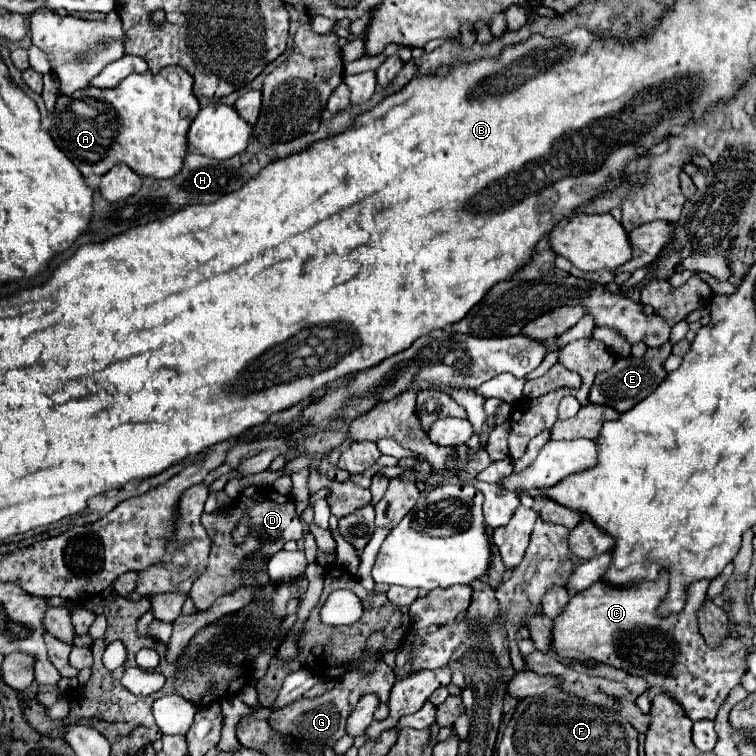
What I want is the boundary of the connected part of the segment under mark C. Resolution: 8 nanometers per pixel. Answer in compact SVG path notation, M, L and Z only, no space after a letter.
M660 572L654 582L634 582L630 586L612 586L608 582L596 582L590 588L578 592L566 606L566 610L554 620L554 650L562 658L598 660L640 676L650 690L664 688L668 696L682 704L684 712L692 720L714 720L720 704L728 692L740 684L746 672L748 648L738 638L724 638L716 648L704 642L698 630L696 610L704 602L710 580L696 580L686 590L686 606L678 614L660 614L660 604L668 594L670 576Z

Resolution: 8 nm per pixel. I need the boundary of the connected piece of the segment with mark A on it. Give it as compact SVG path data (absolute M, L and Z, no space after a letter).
M168 66L158 74L152 74L150 70L144 74L132 74L112 90L84 88L72 96L60 96L52 114L50 136L56 146L78 166L84 178L92 174L102 176L118 162L128 164L138 176L172 178L184 166L184 158L188 154L188 128L198 112L200 102L192 92L192 76L184 72L184 68Z

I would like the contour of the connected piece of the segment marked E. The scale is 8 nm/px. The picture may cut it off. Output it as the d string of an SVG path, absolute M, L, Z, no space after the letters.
M666 342L660 348L648 348L644 358L634 358L634 356L618 358L612 370L596 376L596 384L592 386L590 396L588 396L590 402L592 404L608 404L608 406L616 408L618 412L632 410L632 406L636 406L640 400L650 396L656 390L656 386L660 386L660 382L666 378L664 362L670 354L672 354L672 344Z

